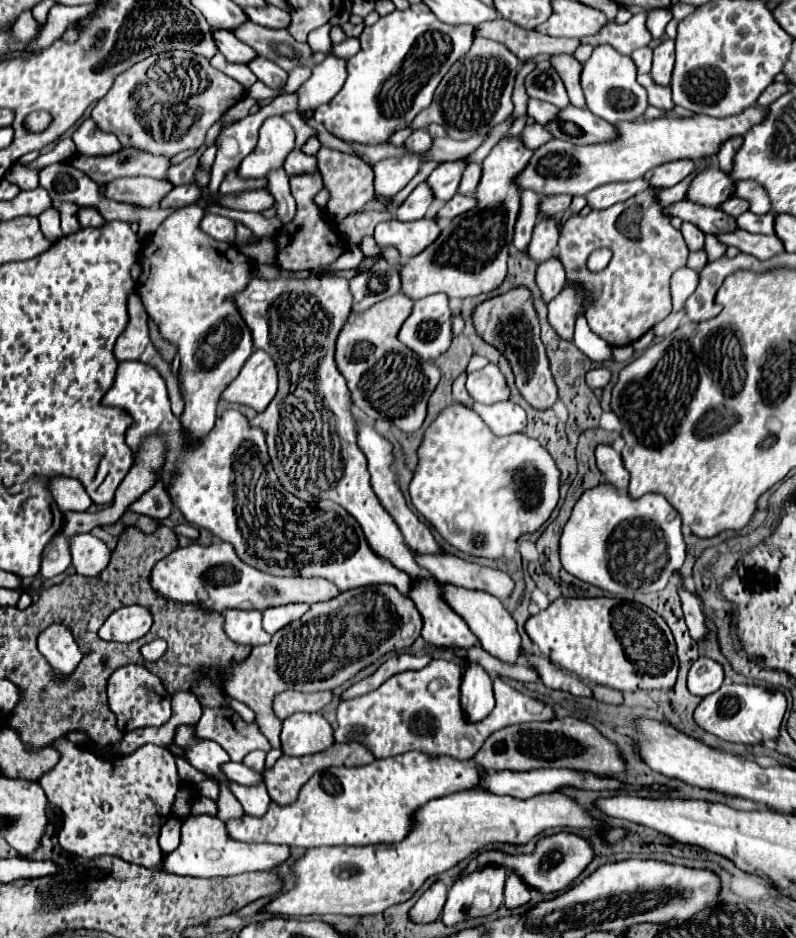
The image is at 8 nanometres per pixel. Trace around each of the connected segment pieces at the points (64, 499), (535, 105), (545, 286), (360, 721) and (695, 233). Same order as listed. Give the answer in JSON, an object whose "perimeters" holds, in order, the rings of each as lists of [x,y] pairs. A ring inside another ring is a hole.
{"perimeters":[[[[54,478],[50,492],[62,512],[86,512],[92,506],[84,486],[74,478]]],[[[528,100],[528,116],[534,118],[538,124],[550,122],[550,118],[554,118],[554,114],[558,114],[556,106],[550,106],[542,100]]],[[[550,258],[550,262],[542,262],[542,266],[538,266],[538,270],[536,270],[536,284],[542,292],[544,304],[554,300],[566,284],[566,274],[562,270],[562,262],[558,258]]],[[[433,659],[426,668],[418,672],[402,672],[392,678],[388,678],[380,688],[360,696],[358,700],[346,700],[342,706],[338,706],[338,730],[334,732],[336,742],[362,742],[376,758],[388,758],[388,756],[398,756],[410,750],[418,750],[430,756],[452,756],[456,760],[468,760],[472,758],[484,740],[494,734],[500,728],[506,728],[510,724],[520,724],[520,722],[530,722],[530,720],[554,720],[554,710],[552,706],[534,700],[510,684],[506,684],[500,676],[494,678],[494,696],[496,696],[496,708],[480,722],[472,724],[465,720],[460,705],[460,680],[462,680],[462,668],[455,662],[448,662],[444,659]]],[[[684,222],[682,224],[682,234],[684,234],[684,240],[686,240],[690,252],[704,250],[704,234],[702,234],[702,230],[698,230],[696,226],[690,226],[690,222]]]]}

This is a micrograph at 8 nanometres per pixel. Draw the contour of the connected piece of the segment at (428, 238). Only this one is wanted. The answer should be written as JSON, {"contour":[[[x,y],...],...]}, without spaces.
{"contour":[[[422,218],[414,222],[390,220],[382,222],[374,230],[374,238],[380,246],[396,246],[402,256],[402,264],[412,256],[428,248],[440,234],[436,218]]]}

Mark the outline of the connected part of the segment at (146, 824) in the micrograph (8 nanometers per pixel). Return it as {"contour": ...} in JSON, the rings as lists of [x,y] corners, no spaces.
{"contour":[[[70,740],[54,742],[54,748],[60,750],[62,758],[58,766],[44,774],[40,786],[48,802],[64,814],[64,826],[58,834],[60,846],[82,858],[110,854],[130,864],[156,868],[162,862],[158,834],[162,824],[170,818],[170,806],[181,783],[174,756],[186,758],[184,748],[172,744],[168,750],[146,744],[126,758],[118,754],[106,758]]]}

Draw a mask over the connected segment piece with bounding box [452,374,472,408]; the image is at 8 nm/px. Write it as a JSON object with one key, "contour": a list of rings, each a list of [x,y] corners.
{"contour":[[[462,374],[460,378],[456,378],[456,382],[454,382],[454,386],[452,386],[452,392],[454,392],[454,400],[456,400],[458,404],[464,404],[464,406],[472,408],[472,398],[470,398],[470,394],[468,394],[466,388],[464,388],[464,374]]]}

